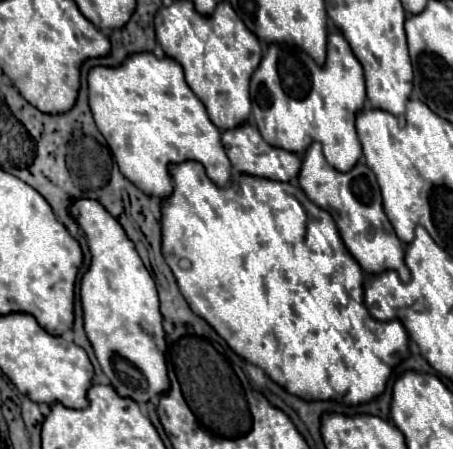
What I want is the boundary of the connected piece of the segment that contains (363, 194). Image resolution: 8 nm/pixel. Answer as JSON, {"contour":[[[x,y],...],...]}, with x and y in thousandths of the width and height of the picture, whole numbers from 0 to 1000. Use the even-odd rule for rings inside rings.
{"contour":[[[693,316],[667,347],[667,379],[658,388],[658,405],[693,454],[728,472],[764,557],[808,610],[834,610],[857,601],[879,606],[883,597],[892,597],[892,543],[879,535],[861,490],[848,477],[830,392],[804,361],[790,361],[764,388],[746,383],[715,356],[711,325]]]}

